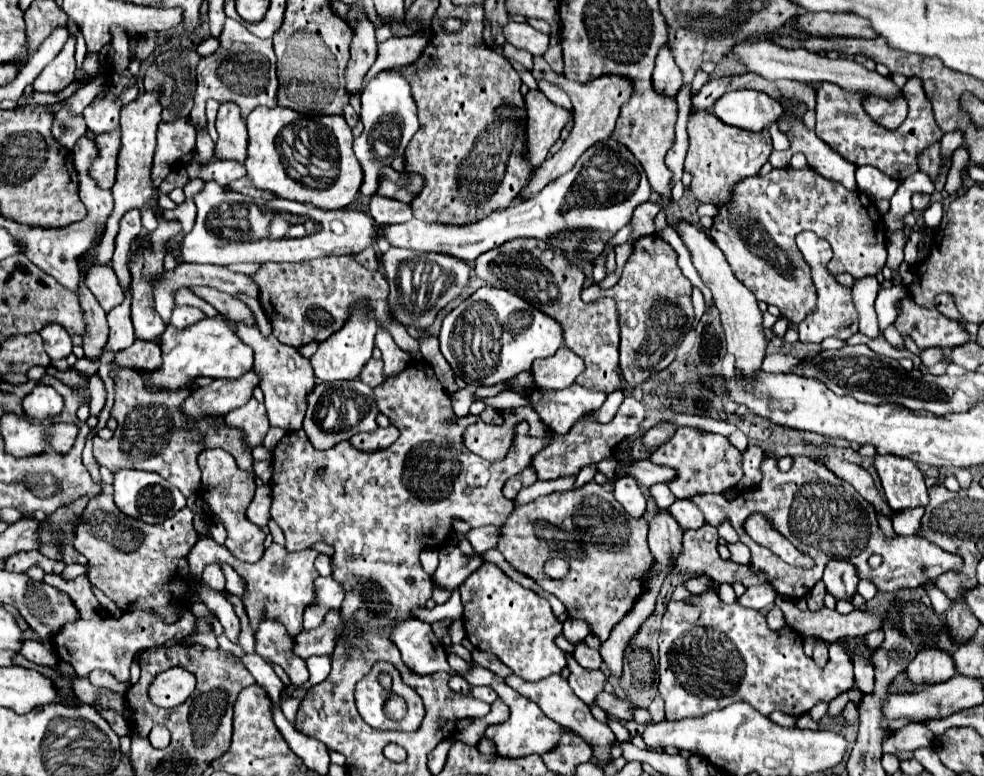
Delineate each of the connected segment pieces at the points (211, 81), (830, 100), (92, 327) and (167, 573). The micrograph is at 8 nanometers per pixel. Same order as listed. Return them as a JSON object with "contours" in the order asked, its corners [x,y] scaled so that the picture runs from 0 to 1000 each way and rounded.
{"contours":[[[[230,26],[228,41],[224,46],[224,64],[201,80],[201,113],[197,121],[197,139],[193,144],[195,160],[205,160],[209,165],[207,134],[211,126],[222,131],[238,131],[244,137],[246,149],[250,152],[260,137],[280,137],[280,72],[276,64],[276,52],[266,52],[254,44],[244,28]]],[[[924,101],[918,113],[919,125],[923,133],[923,147],[919,160],[904,170],[894,160],[886,157],[878,144],[874,126],[878,121],[866,121],[856,116],[850,108],[831,108],[829,113],[829,173],[841,188],[846,188],[858,206],[864,206],[870,214],[890,214],[904,229],[917,235],[919,229],[933,222],[933,198],[937,198],[947,183],[957,178],[957,168],[949,157],[947,134],[939,124],[937,108],[931,101]]],[[[91,322],[87,327],[83,327],[83,338],[81,343],[81,369],[79,369],[79,381],[81,381],[81,392],[87,402],[87,418],[89,418],[89,436],[85,436],[85,454],[87,461],[91,466],[102,466],[102,456],[104,448],[110,438],[110,415],[108,415],[108,402],[102,397],[102,392],[98,389],[98,384],[91,379],[91,374],[85,366],[85,353],[89,351],[89,345],[93,345],[98,340],[98,335],[87,335],[91,327]]],[[[100,637],[89,644],[81,662],[73,704],[89,719],[91,750],[118,776],[122,786],[146,786],[175,804],[183,796],[181,784],[193,784],[193,778],[203,776],[195,763],[197,750],[191,745],[191,709],[201,696],[195,668],[197,660],[187,655],[165,675],[150,678],[124,662],[114,637]]]]}

